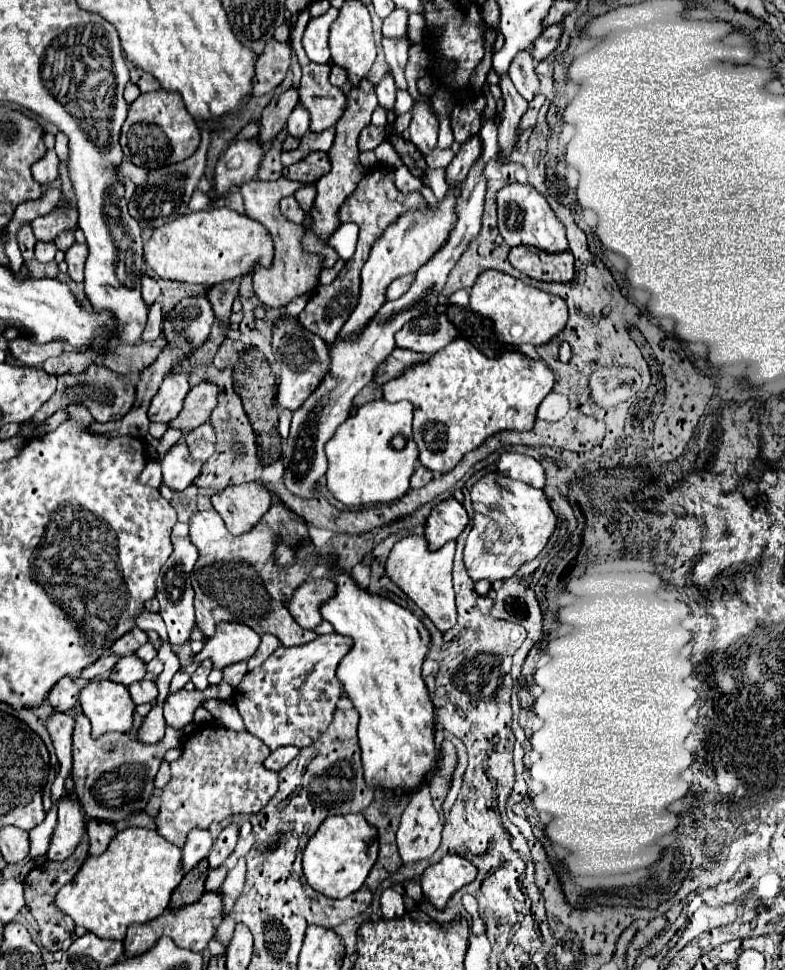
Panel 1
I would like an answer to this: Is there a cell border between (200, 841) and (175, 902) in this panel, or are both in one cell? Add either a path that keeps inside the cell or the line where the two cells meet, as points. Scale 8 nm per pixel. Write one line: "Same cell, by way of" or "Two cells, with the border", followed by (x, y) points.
Two cells, with the border (185, 873), (191, 871), (200, 861), (207, 860)

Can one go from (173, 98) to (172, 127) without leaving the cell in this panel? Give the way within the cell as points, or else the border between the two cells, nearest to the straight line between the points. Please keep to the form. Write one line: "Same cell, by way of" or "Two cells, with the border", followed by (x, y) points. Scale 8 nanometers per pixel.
Same cell, by way of (178, 113)

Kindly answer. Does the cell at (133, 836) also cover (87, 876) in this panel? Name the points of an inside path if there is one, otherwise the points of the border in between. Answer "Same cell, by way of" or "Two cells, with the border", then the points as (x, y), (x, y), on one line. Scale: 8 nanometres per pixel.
Same cell, by way of (107, 868)

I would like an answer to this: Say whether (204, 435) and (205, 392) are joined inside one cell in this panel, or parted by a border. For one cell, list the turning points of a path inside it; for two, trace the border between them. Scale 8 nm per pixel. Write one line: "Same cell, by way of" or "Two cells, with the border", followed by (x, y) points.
Two cells, with the border (185, 434), (189, 433), (190, 431), (193, 431), (194, 429), (197, 429), (198, 427), (200, 427), (200, 425), (203, 425), (205, 422), (208, 421)

